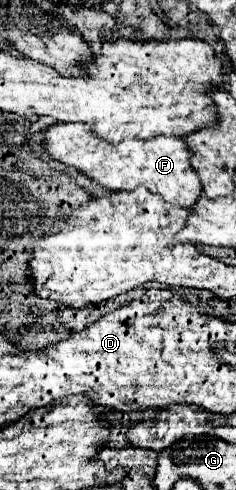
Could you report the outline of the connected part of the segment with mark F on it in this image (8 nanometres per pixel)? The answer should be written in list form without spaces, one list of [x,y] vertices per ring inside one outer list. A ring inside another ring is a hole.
[[[58,122],[48,128],[46,150],[52,158],[74,166],[76,170],[90,176],[94,182],[108,190],[136,190],[138,186],[150,188],[150,192],[160,194],[166,202],[182,208],[192,208],[202,196],[202,182],[194,172],[190,158],[192,152],[184,138],[178,136],[156,136],[154,140],[122,140],[112,144],[98,134],[94,134],[84,124]]]

